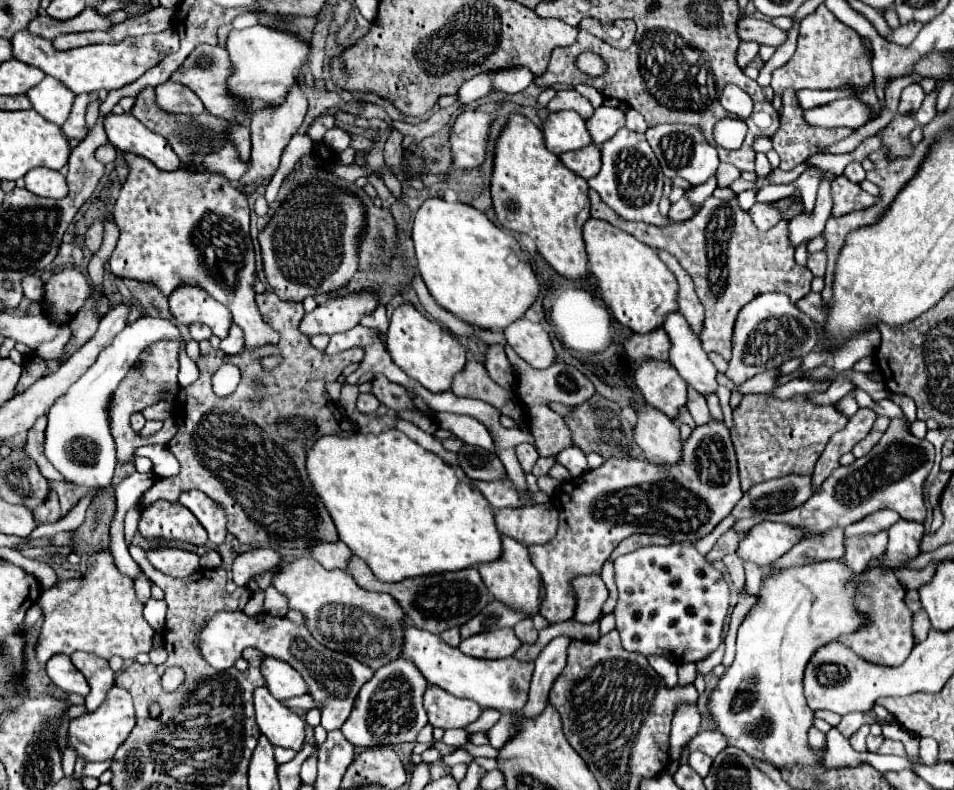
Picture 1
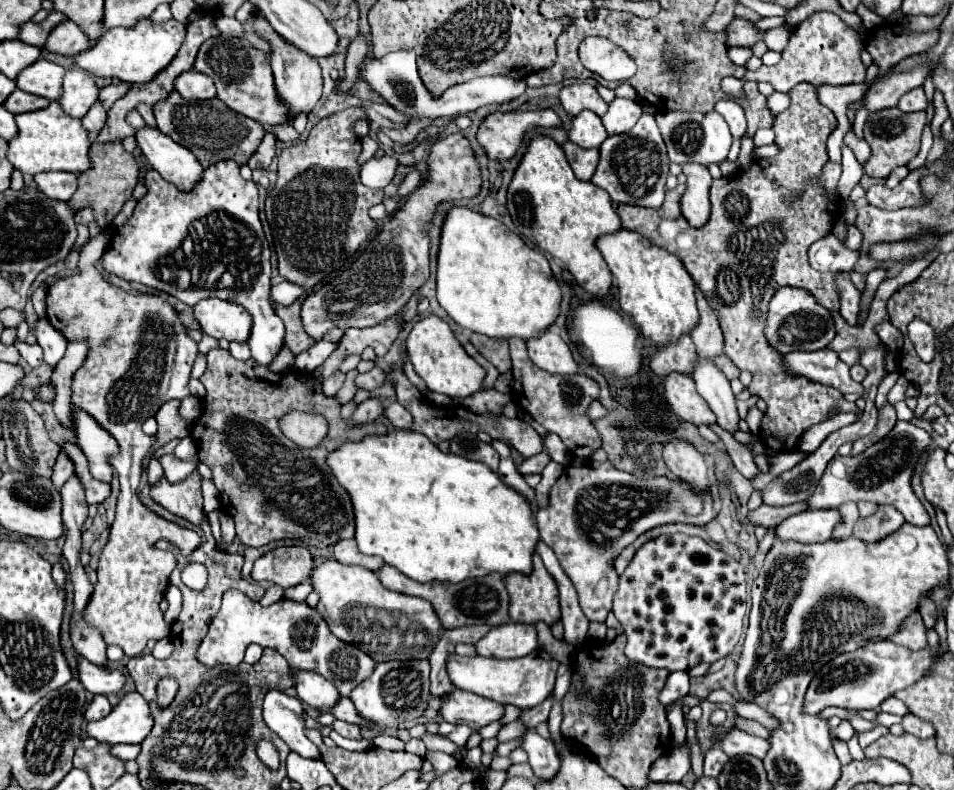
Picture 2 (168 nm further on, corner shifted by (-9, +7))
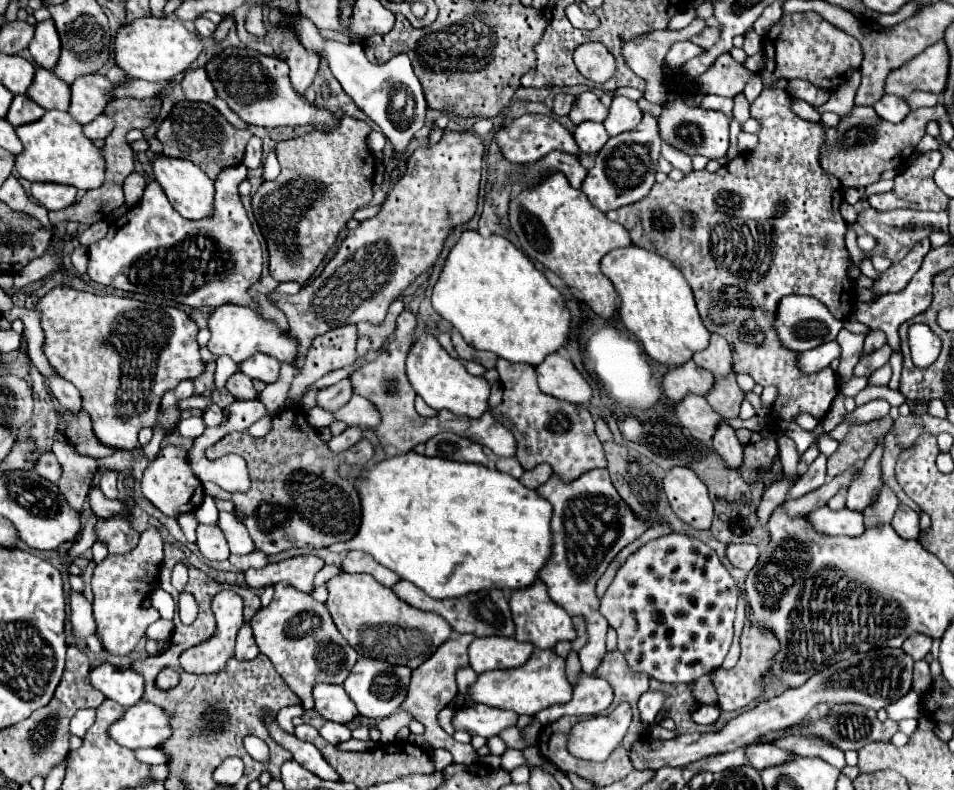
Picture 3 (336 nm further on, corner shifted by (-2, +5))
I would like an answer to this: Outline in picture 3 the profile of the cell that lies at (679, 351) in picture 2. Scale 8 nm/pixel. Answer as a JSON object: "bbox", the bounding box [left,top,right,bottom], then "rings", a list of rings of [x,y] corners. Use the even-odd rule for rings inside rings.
{"bbox":[662,360,712,400],"rings":[[[686,360],[680,366],[670,366],[662,378],[664,394],[670,400],[680,400],[684,394],[706,394],[712,388],[712,374],[694,364],[694,360]]]}

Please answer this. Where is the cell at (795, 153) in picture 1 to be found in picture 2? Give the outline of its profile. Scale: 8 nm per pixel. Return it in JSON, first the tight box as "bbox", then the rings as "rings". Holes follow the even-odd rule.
{"bbox":[615,84,857,452],"rings":[[[811,84],[795,86],[789,92],[789,98],[789,108],[773,122],[779,154],[775,158],[757,160],[755,166],[759,166],[761,172],[745,168],[733,178],[713,180],[709,190],[711,218],[703,228],[689,226],[681,216],[679,200],[685,190],[683,184],[669,190],[663,206],[655,210],[615,204],[623,228],[633,230],[651,244],[675,254],[711,304],[725,336],[727,358],[741,370],[753,374],[749,392],[767,402],[767,412],[761,422],[761,438],[767,442],[767,448],[771,446],[779,452],[797,450],[795,446],[803,432],[813,424],[825,422],[833,406],[839,406],[841,412],[857,410],[843,400],[841,390],[787,372],[783,368],[783,354],[775,352],[763,336],[767,304],[783,286],[809,290],[819,304],[827,304],[829,310],[839,310],[839,290],[831,278],[835,274],[813,270],[807,262],[807,250],[813,242],[831,232],[835,216],[841,212],[841,200],[831,198],[821,182],[799,182],[819,178],[829,160],[827,138],[835,130],[837,118],[829,108],[819,104],[815,86]]]}

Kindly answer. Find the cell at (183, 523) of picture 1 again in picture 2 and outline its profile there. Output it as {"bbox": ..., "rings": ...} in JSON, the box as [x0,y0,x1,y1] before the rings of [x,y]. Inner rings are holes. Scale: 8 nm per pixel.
{"bbox":[151,470,203,526],"rings":[[[195,470],[181,482],[169,482],[165,476],[151,486],[151,498],[167,508],[169,512],[185,518],[187,522],[199,526],[203,512],[203,496],[201,496],[201,474]]]}

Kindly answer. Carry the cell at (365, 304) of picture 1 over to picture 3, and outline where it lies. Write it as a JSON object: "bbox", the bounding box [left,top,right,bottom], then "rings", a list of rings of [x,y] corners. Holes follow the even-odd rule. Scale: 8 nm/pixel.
{"bbox":[260,130,484,414],"rings":[[[450,130],[444,132],[438,144],[414,150],[408,158],[404,176],[388,192],[382,212],[350,230],[336,256],[316,280],[306,284],[294,296],[276,296],[276,302],[290,324],[288,334],[292,334],[292,340],[298,346],[298,358],[294,364],[282,364],[278,380],[266,384],[260,392],[260,400],[270,414],[284,408],[288,386],[316,336],[358,322],[380,326],[388,306],[420,274],[434,266],[448,230],[468,222],[476,212],[482,154],[484,144],[478,136],[472,132]]]}

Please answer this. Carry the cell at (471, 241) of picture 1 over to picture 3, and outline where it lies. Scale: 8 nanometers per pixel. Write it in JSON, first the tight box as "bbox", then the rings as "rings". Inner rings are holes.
{"bbox":[432,230,570,364],"rings":[[[462,230],[454,248],[450,250],[438,282],[432,290],[434,310],[448,320],[464,340],[476,350],[488,350],[510,362],[540,364],[546,354],[556,352],[568,340],[570,312],[562,294],[546,280],[546,276],[534,268],[530,258],[520,252],[510,240],[500,234],[480,234],[478,230]]]}

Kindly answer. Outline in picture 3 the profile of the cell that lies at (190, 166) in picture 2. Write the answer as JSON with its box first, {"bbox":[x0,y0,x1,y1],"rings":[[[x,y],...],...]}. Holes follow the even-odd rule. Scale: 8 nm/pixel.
{"bbox":[152,154,214,220],"rings":[[[158,154],[152,160],[152,172],[154,178],[158,180],[158,184],[164,188],[170,204],[184,216],[190,220],[196,218],[204,218],[208,214],[212,214],[212,198],[214,198],[214,182],[192,162],[182,160],[182,158],[170,158],[164,154]]]}

